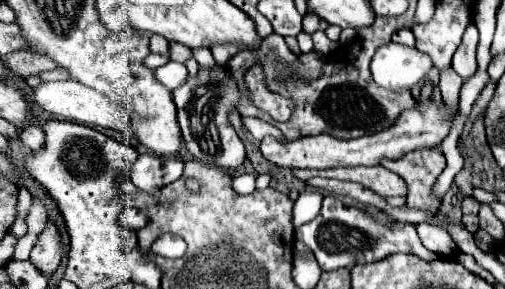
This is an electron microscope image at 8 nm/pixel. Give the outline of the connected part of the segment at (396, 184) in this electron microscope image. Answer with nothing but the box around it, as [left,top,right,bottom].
[293,166,407,196]

